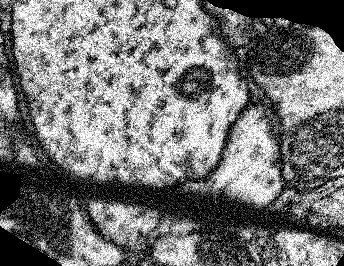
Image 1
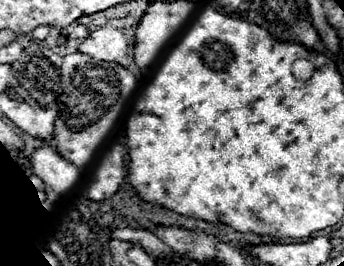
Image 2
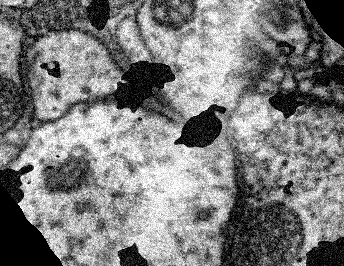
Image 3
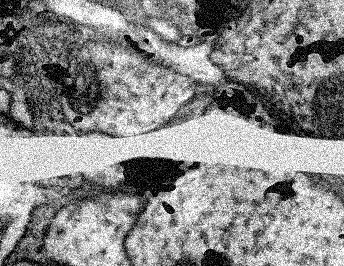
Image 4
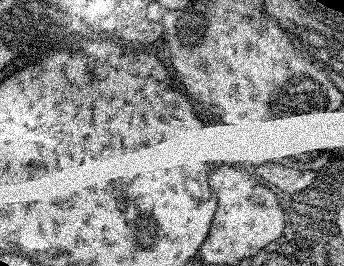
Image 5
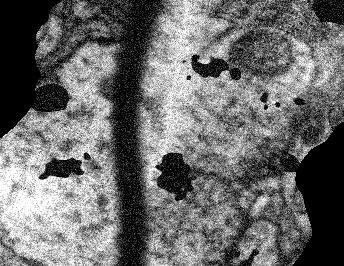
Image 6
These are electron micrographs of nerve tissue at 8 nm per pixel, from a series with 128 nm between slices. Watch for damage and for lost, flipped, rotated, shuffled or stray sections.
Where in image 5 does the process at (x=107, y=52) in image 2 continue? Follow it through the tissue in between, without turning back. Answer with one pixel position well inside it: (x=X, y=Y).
(x=288, y=180)

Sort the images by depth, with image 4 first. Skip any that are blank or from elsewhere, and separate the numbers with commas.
4, 3, 6, 5, 1, 2

